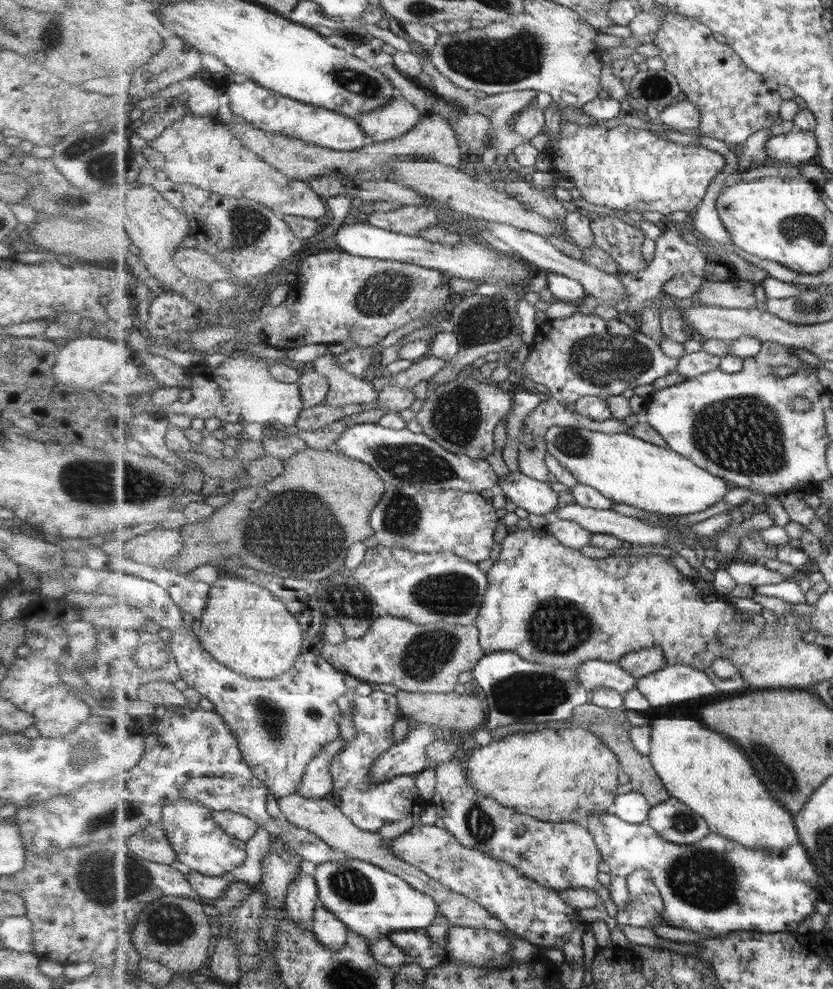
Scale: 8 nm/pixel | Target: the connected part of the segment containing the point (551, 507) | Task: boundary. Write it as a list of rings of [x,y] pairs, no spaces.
[[[509,471],[501,476],[498,484],[498,492],[529,513],[547,516],[558,509],[559,494],[551,488],[549,482],[534,480],[520,471]]]

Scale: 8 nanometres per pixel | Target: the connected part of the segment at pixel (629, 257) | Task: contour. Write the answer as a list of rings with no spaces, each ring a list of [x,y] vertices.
[[[613,215],[593,216],[590,228],[594,243],[606,251],[619,266],[619,274],[638,273],[650,262],[643,258],[641,244],[645,235],[637,229],[637,223],[623,222]]]

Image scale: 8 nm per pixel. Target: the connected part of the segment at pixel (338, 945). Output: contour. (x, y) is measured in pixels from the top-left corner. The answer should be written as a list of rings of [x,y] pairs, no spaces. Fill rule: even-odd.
[[[324,905],[320,906],[314,914],[312,931],[317,935],[317,940],[327,949],[337,952],[347,945],[350,928],[327,910]]]

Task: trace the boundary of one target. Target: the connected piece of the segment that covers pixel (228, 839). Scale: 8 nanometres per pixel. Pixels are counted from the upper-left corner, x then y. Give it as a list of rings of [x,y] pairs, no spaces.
[[[182,798],[181,801],[170,802],[164,807],[162,824],[173,845],[173,851],[178,854],[178,860],[190,871],[226,879],[247,860],[247,844],[221,829],[213,819],[211,808],[199,801]]]

